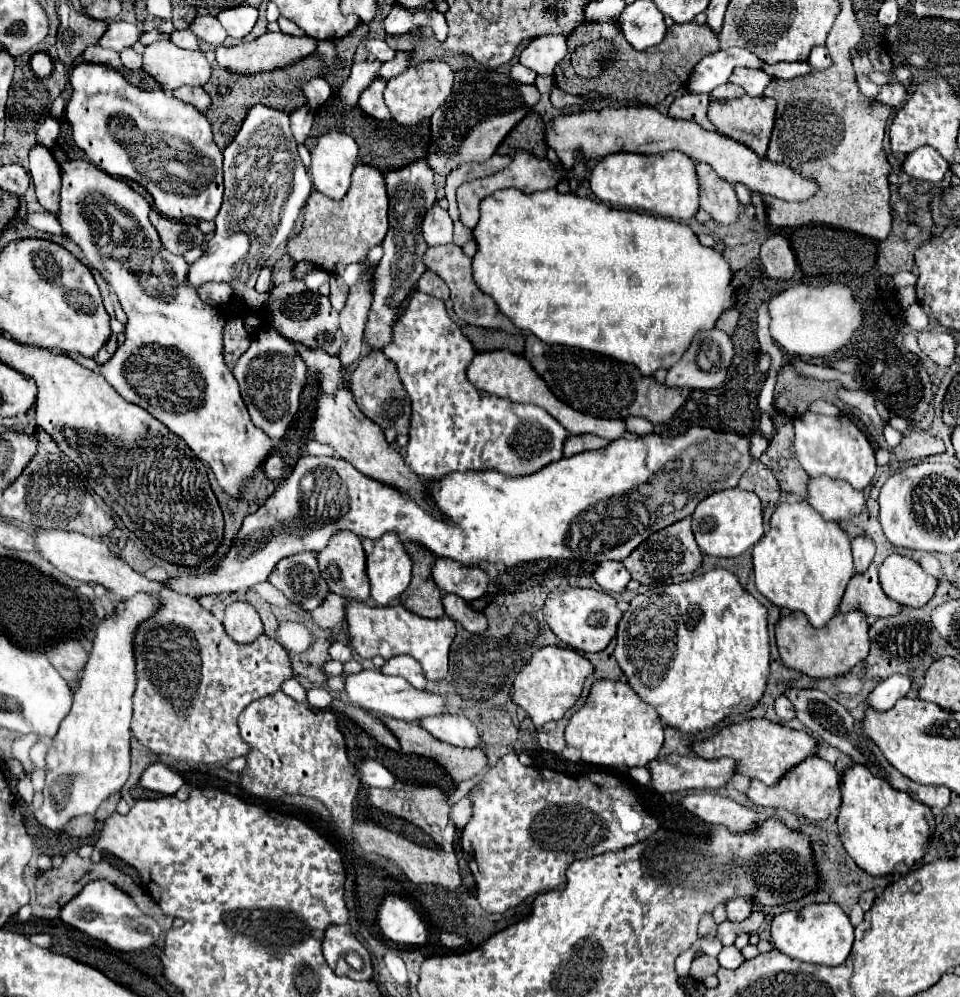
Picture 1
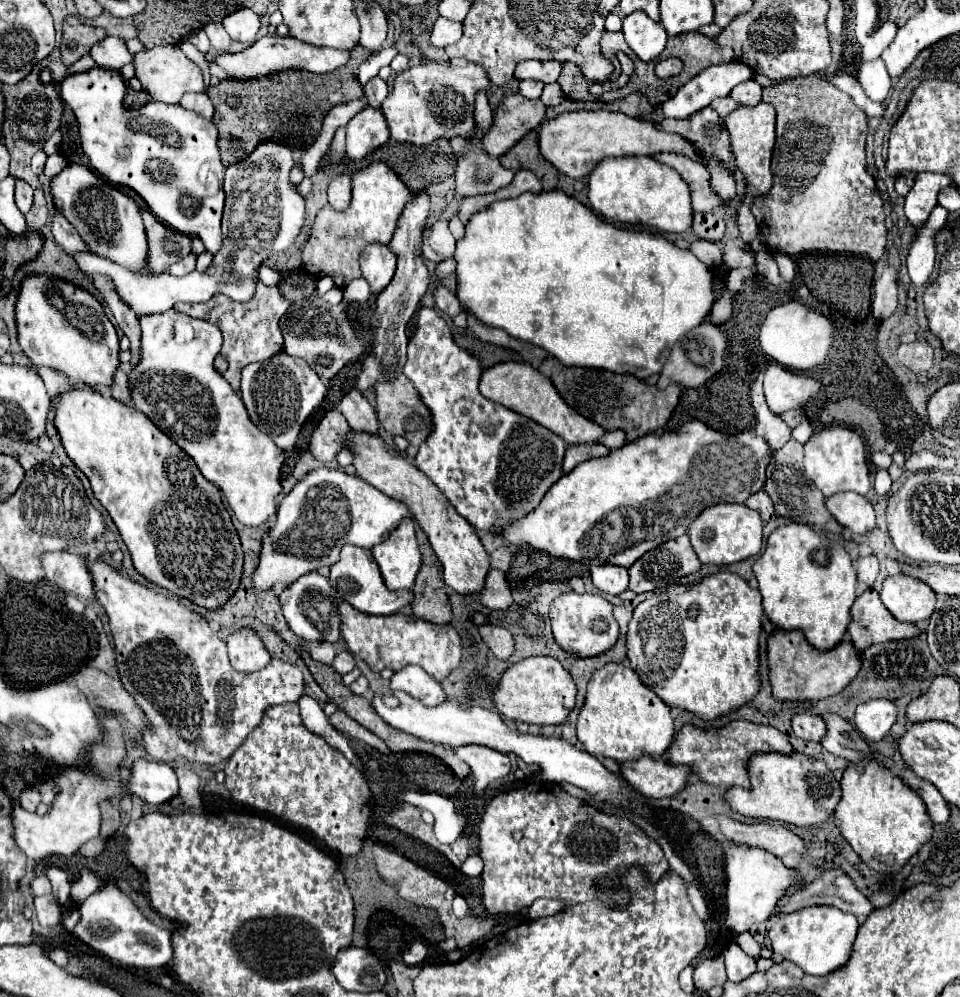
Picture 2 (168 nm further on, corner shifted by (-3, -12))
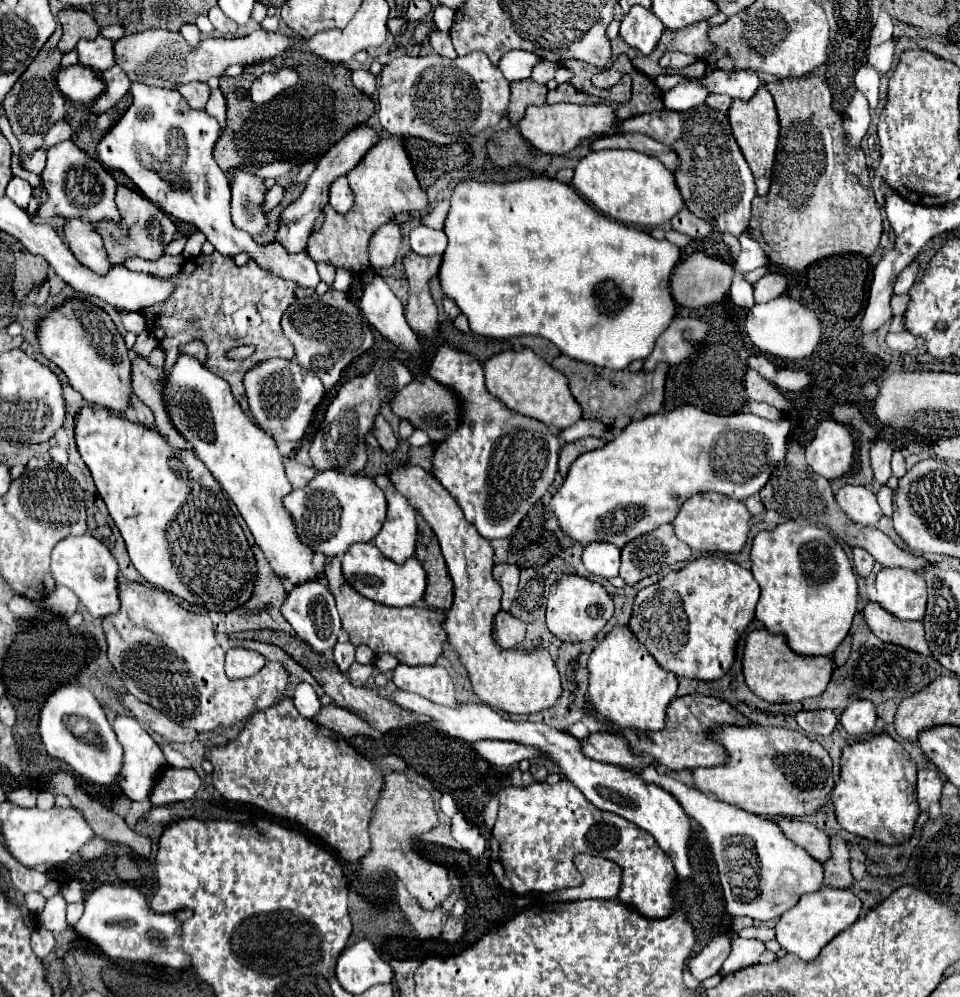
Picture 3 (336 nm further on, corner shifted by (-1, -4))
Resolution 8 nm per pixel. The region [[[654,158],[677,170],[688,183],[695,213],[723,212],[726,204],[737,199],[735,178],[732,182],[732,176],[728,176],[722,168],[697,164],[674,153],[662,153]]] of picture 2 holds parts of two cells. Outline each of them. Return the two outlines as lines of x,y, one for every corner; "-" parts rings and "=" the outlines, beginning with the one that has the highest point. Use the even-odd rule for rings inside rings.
662,153
654,158
677,170
679,176
688,183
695,213
707,214
724,211
726,204
723,196
720,196
720,193
712,186
708,166
697,164
688,157
674,153
=
711,165
708,166
711,183
714,189
723,196
724,203
728,204
732,200
737,199
737,183
735,178
732,182
732,176
728,176
728,172
724,172
722,168
713,168

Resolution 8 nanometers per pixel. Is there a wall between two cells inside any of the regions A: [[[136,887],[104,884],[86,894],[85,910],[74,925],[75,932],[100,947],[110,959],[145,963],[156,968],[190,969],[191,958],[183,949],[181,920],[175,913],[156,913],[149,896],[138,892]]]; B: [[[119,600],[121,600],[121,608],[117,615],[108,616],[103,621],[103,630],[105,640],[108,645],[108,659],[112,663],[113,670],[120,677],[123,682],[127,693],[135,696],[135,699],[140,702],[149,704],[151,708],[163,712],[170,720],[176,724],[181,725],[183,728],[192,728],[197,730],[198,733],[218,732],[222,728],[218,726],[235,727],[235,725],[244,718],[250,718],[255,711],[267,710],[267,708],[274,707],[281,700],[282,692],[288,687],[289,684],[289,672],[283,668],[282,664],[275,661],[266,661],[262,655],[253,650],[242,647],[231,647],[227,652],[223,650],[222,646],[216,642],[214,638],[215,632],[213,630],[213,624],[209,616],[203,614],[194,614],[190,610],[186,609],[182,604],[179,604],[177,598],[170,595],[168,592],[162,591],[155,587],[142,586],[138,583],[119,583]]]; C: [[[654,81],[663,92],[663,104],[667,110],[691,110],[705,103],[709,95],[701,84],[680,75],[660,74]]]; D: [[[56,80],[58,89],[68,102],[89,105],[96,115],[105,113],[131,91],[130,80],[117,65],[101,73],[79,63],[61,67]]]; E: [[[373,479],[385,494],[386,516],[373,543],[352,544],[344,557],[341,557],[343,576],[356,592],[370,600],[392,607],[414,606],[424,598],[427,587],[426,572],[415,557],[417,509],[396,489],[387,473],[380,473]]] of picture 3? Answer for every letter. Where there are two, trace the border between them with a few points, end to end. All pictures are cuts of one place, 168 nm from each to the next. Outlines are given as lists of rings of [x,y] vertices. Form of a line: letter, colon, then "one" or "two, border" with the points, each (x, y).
A: one
B: two, border (225, 653), (224, 673), (230, 679), (253, 676), (267, 661)
C: two, border (691, 80), (677, 83), (663, 93)
D: two, border (99, 73), (98, 77), (103, 84), (103, 89), (101, 94), (90, 105)
E: two, border (373, 542), (387, 557), (394, 561), (402, 562), (408, 557), (414, 557)

